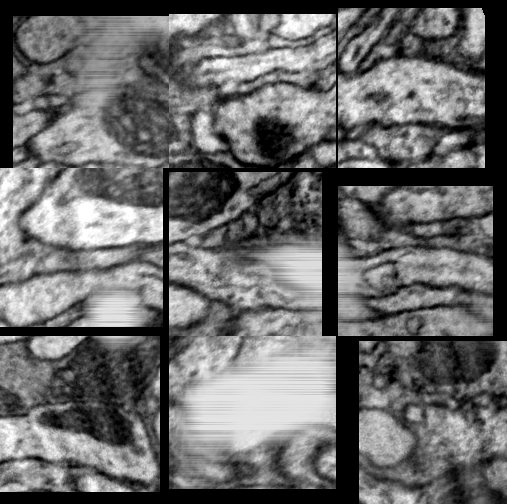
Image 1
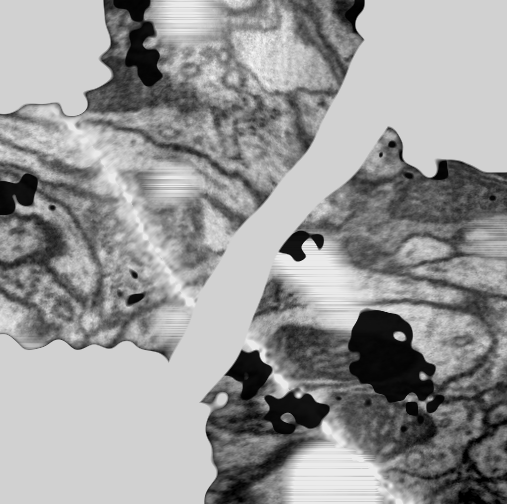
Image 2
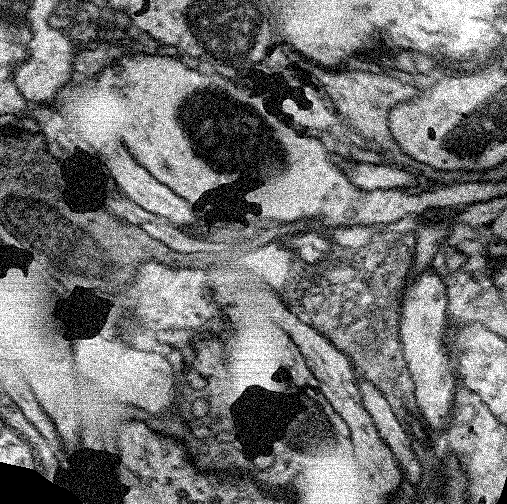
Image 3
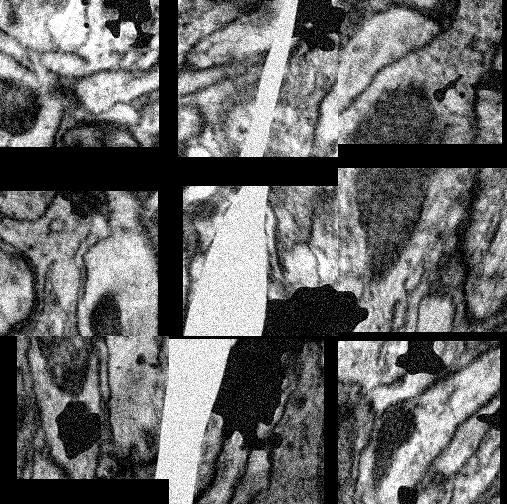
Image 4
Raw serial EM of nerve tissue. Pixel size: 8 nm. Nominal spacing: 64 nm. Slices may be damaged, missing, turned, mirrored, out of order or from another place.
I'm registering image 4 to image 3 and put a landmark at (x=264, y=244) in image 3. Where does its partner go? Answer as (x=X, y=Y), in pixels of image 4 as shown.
(x=290, y=280)

